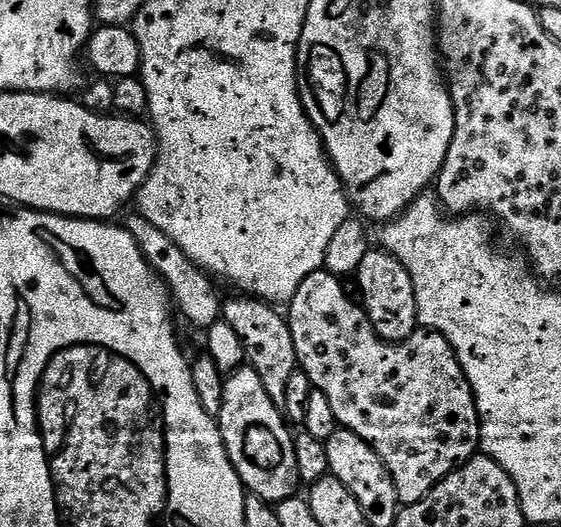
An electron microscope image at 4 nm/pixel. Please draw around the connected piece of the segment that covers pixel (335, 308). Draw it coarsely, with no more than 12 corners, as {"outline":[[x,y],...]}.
{"outline":[[329,269],[287,304],[298,368],[402,507],[478,454],[451,345],[375,333]]}

